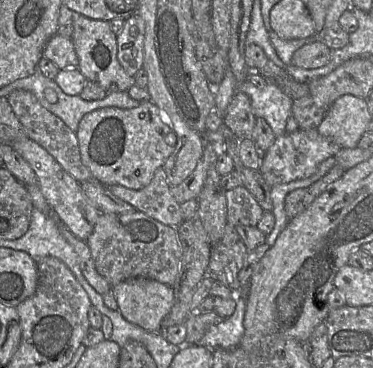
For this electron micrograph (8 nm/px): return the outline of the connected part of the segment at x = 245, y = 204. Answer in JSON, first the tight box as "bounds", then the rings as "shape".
{"bounds":[226,186,265,226],"shape":[[[244,186],[227,190],[226,199],[227,221],[233,225],[256,226],[265,212]]]}

